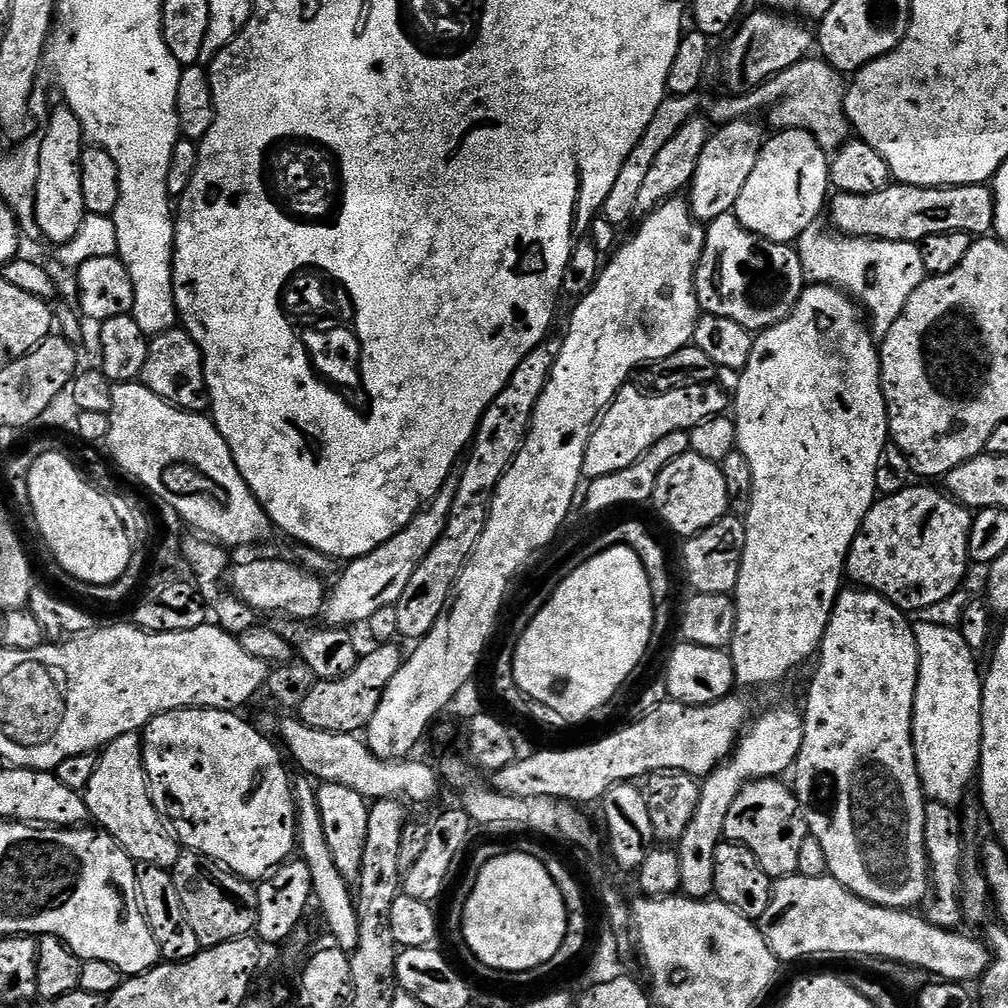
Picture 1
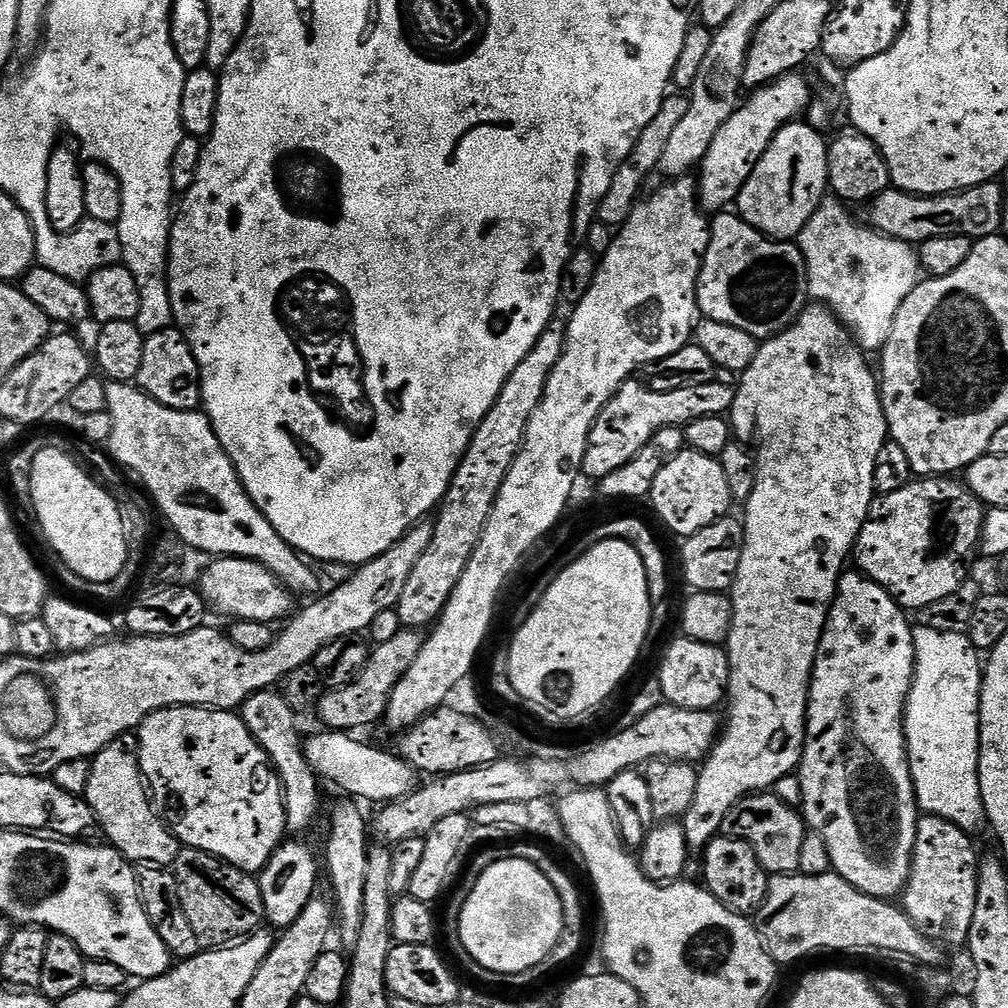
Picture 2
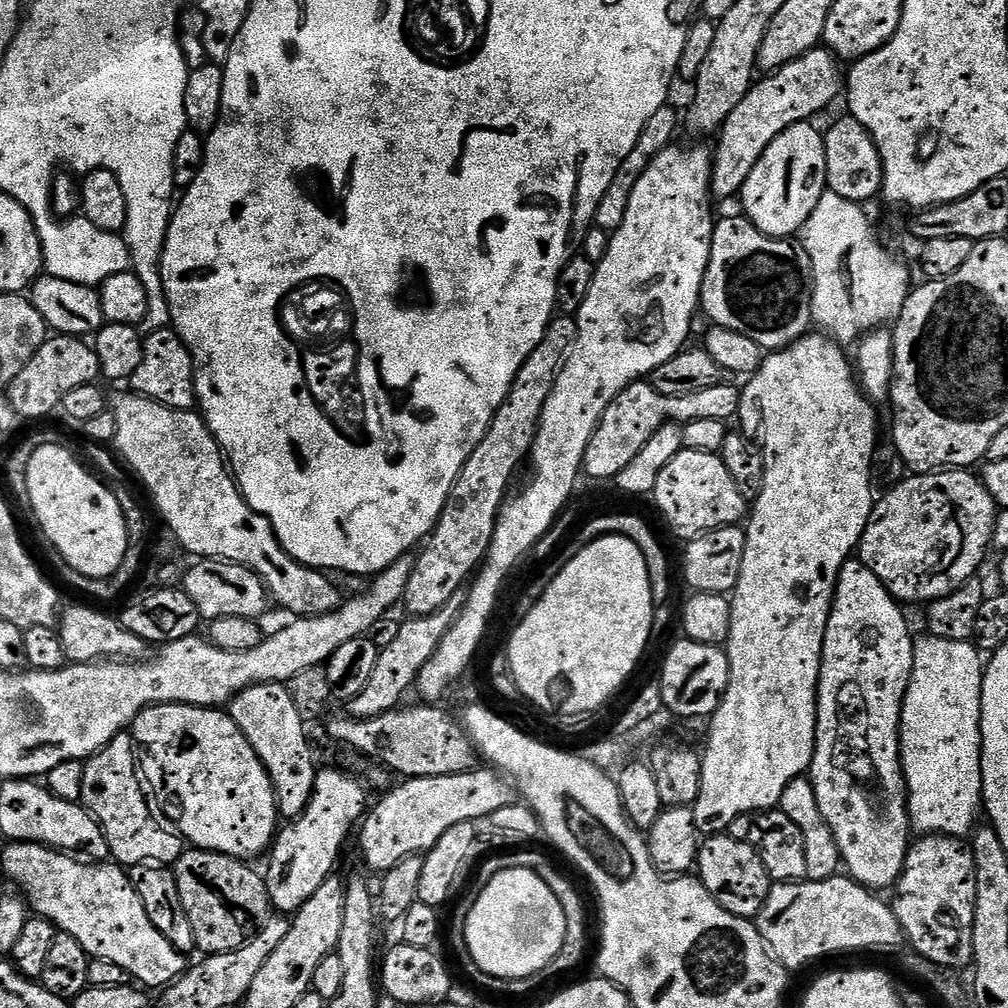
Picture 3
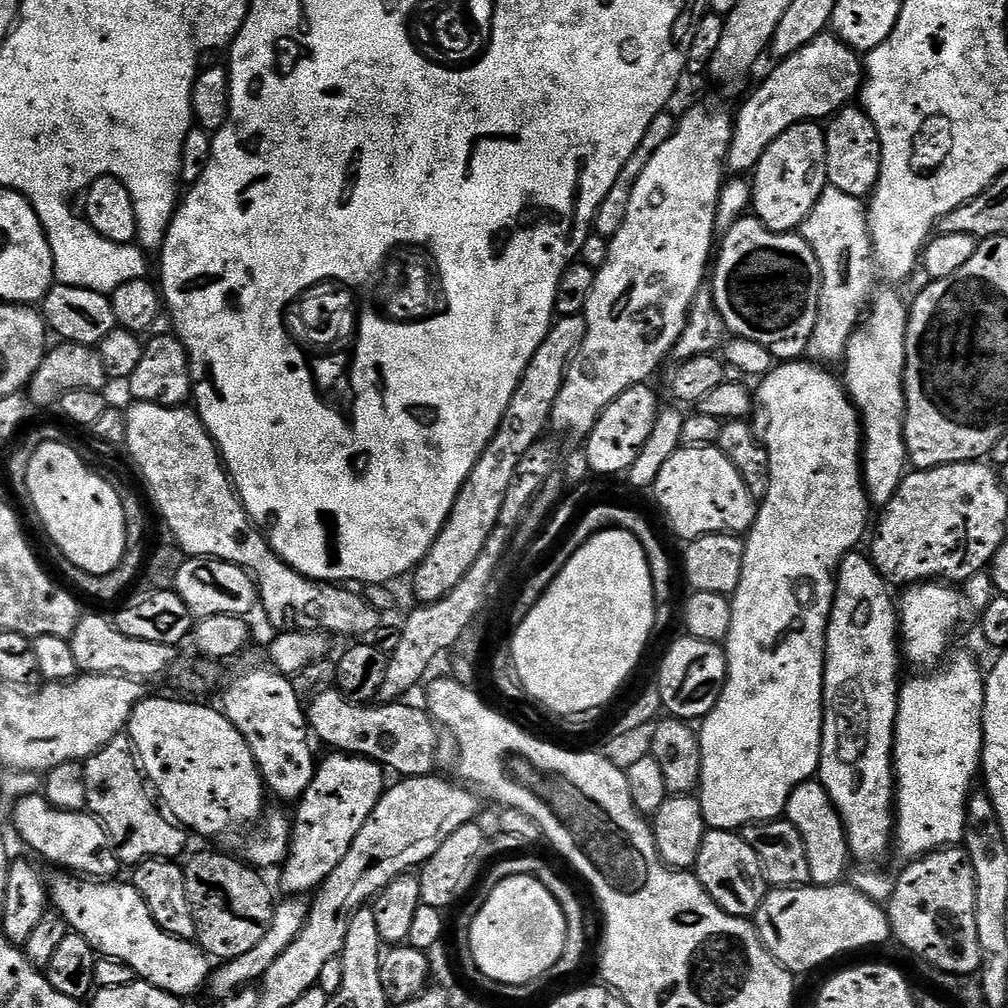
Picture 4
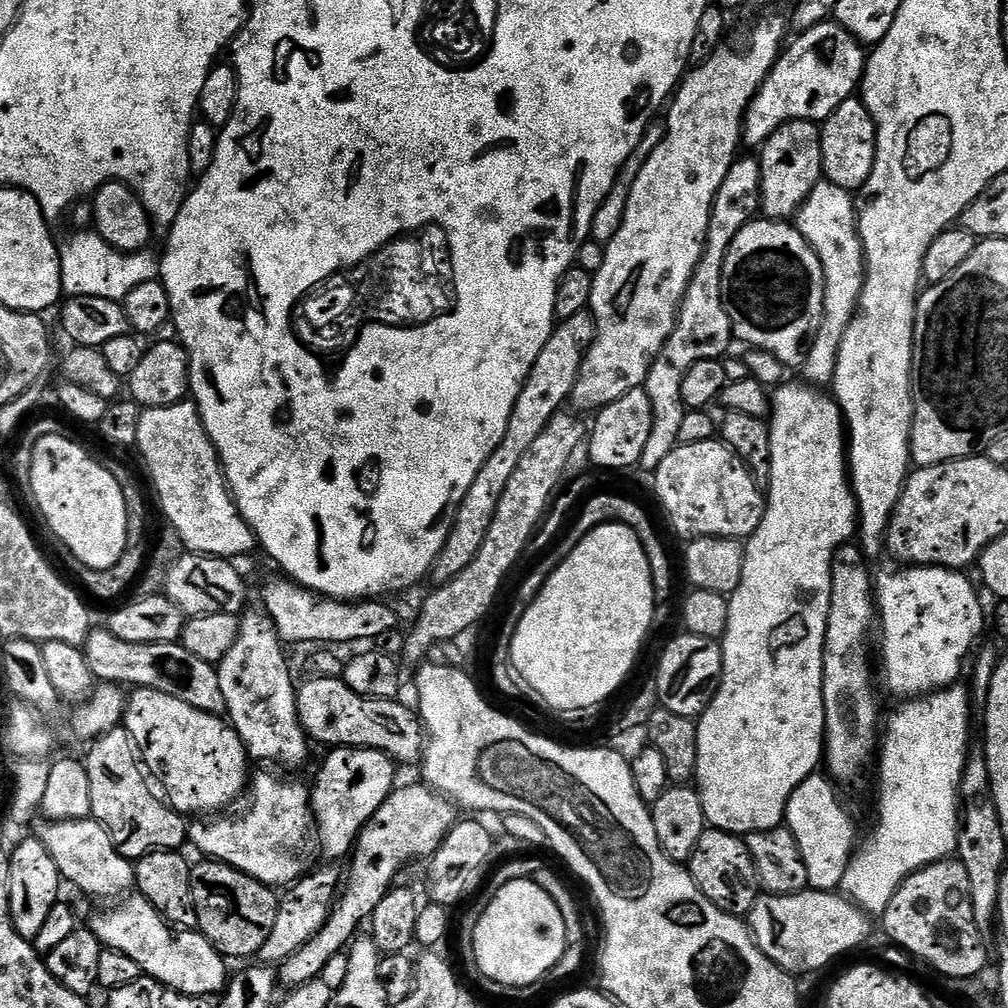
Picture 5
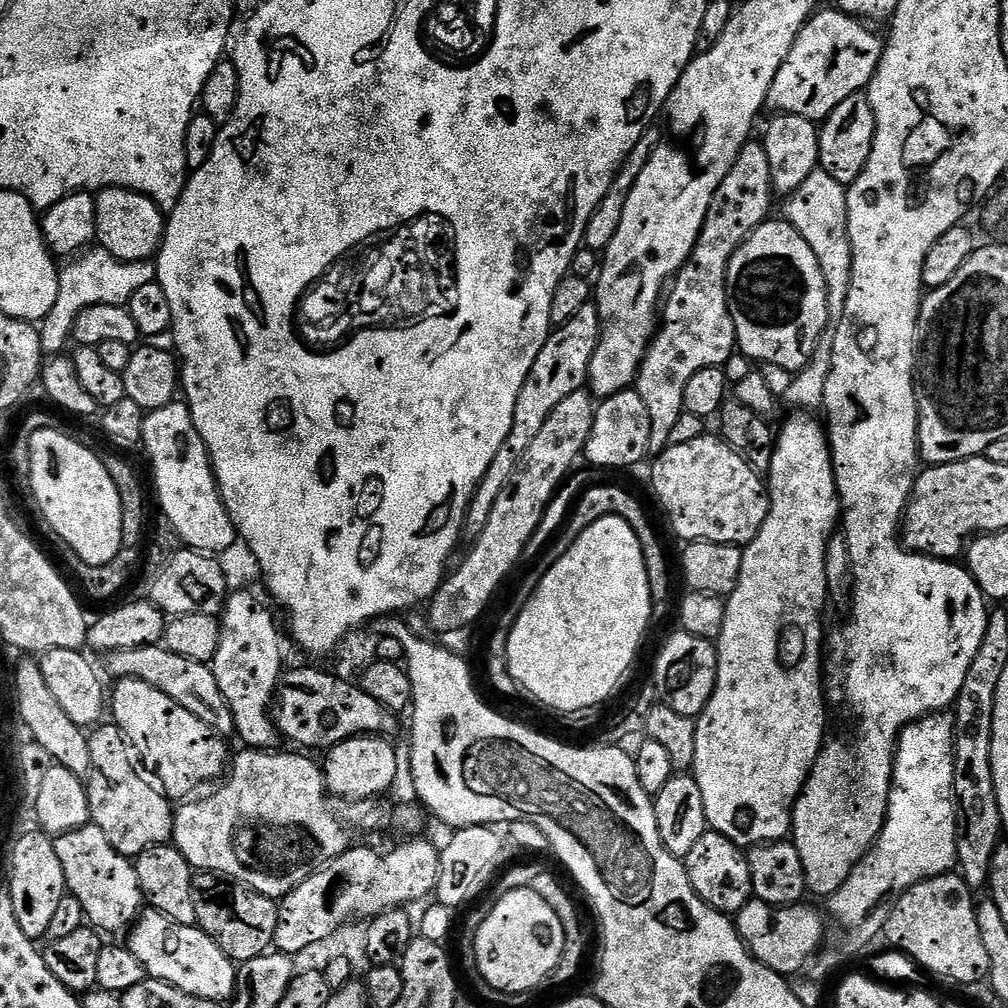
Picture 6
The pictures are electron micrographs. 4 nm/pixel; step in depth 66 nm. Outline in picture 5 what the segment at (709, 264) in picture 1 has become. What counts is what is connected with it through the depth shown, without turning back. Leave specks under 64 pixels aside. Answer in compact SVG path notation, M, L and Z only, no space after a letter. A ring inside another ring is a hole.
M757 218L751 220L734 238L722 266L722 298L732 323L732 335L745 340L749 349L761 348L774 354L786 366L803 365L806 349L824 321L824 271L818 254L791 223Z

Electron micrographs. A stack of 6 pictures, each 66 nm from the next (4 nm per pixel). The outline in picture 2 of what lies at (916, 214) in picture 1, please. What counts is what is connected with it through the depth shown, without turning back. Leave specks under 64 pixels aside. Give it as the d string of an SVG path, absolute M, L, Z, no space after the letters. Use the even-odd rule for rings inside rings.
M987 180L960 192L947 192L941 196L916 196L913 192L890 186L867 205L867 223L895 240L918 246L930 238L946 234L962 234L975 242L984 236L995 236L1004 224L1004 188L996 180Z

